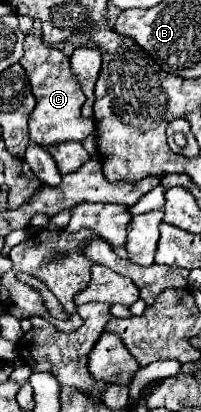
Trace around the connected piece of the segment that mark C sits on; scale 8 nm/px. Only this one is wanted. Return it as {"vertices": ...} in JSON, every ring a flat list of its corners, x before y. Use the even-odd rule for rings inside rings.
{"vertices":[[35,21,33,33,25,37,23,49,25,49,25,55,19,63,25,69,33,95,37,99,37,105,29,117,29,139,41,147,49,147,55,143,63,143,63,141,83,141,87,135,95,131,95,125,93,121,85,119,81,113,85,95,79,89,77,79,73,77,69,69,69,57,63,51,43,45,39,21]]}

